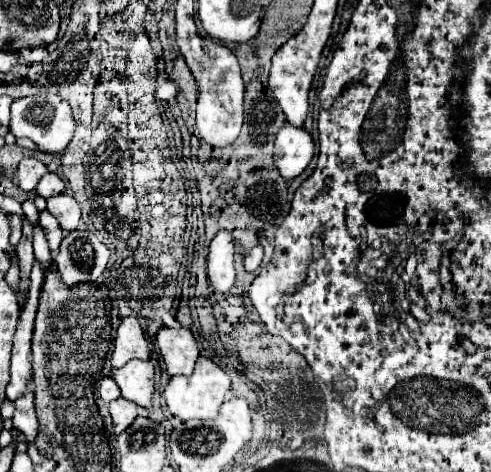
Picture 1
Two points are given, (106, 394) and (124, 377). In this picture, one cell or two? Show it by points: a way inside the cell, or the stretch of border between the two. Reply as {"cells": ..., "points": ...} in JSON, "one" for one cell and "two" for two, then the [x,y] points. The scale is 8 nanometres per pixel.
{"cells":"two","points":[[109,376],[110,378],[113,378],[113,381],[116,382],[118,388],[120,388],[121,397]]}

